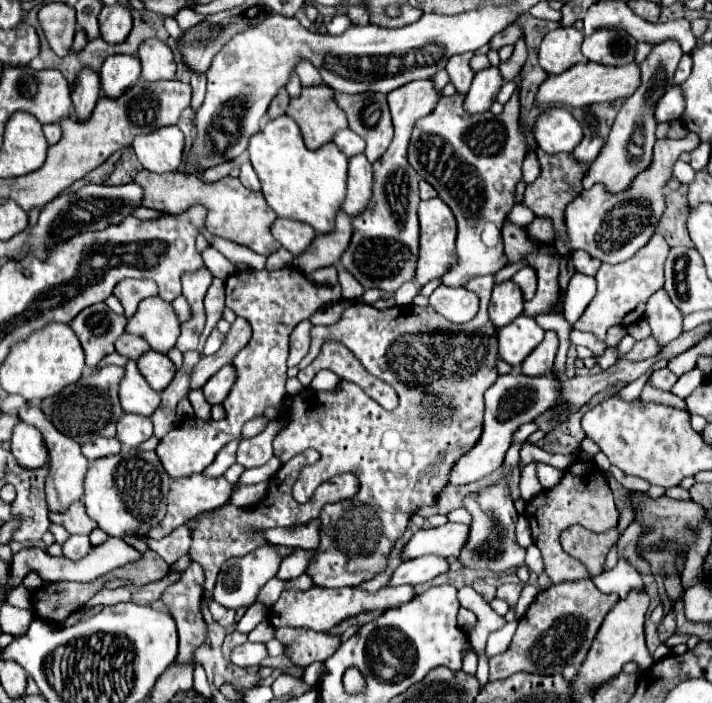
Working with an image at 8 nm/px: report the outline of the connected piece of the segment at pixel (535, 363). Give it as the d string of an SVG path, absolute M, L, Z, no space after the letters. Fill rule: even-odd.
M547 331L545 339L535 347L535 351L531 351L531 355L523 361L521 371L529 377L541 377L545 373L551 371L555 355L557 355L557 347L559 347L559 337L555 331Z

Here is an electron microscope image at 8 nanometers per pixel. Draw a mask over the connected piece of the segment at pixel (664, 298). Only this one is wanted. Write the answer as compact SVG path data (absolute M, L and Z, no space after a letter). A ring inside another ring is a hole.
M659 289L649 297L645 319L651 325L653 337L661 347L683 333L683 315L681 311L677 311L665 289Z

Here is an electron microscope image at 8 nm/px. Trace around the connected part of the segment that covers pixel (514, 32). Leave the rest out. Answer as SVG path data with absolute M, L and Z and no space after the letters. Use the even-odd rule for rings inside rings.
M509 25L505 31L501 31L501 33L497 33L491 41L489 41L489 47L491 49L501 49L503 45L513 45L513 43L517 43L517 39L521 37L521 29L517 27L517 25Z

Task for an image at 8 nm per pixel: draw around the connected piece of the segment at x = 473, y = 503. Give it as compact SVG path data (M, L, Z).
M505 475L495 485L481 489L479 493L471 493L463 499L463 509L471 513L469 537L465 547L461 549L457 561L467 569L483 569L483 571L509 571L519 567L525 561L525 549L515 541L515 523L517 511L513 505L513 497L509 491L509 477Z

